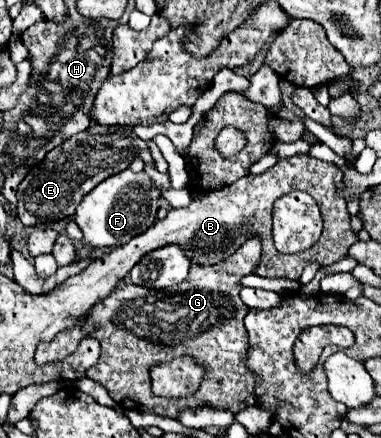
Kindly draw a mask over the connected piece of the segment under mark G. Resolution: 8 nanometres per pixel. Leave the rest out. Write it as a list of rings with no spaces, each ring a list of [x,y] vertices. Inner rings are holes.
[[[251,234],[229,258],[211,266],[193,264],[187,280],[175,288],[153,290],[127,282],[123,288],[113,290],[111,296],[91,308],[87,324],[67,328],[51,342],[39,342],[35,364],[45,366],[61,362],[73,354],[82,338],[95,336],[101,344],[101,358],[93,368],[89,368],[87,376],[107,388],[109,396],[129,410],[179,418],[183,410],[195,406],[211,406],[235,414],[247,406],[259,406],[259,398],[255,394],[257,376],[247,366],[249,340],[243,318],[247,316],[249,306],[239,298],[243,288],[241,278],[253,274],[259,262],[261,236]],[[73,330],[75,334],[71,334]],[[175,356],[193,356],[203,364],[211,364],[211,376],[203,380],[203,388],[199,388],[195,396],[163,400],[151,392],[149,366]]]

